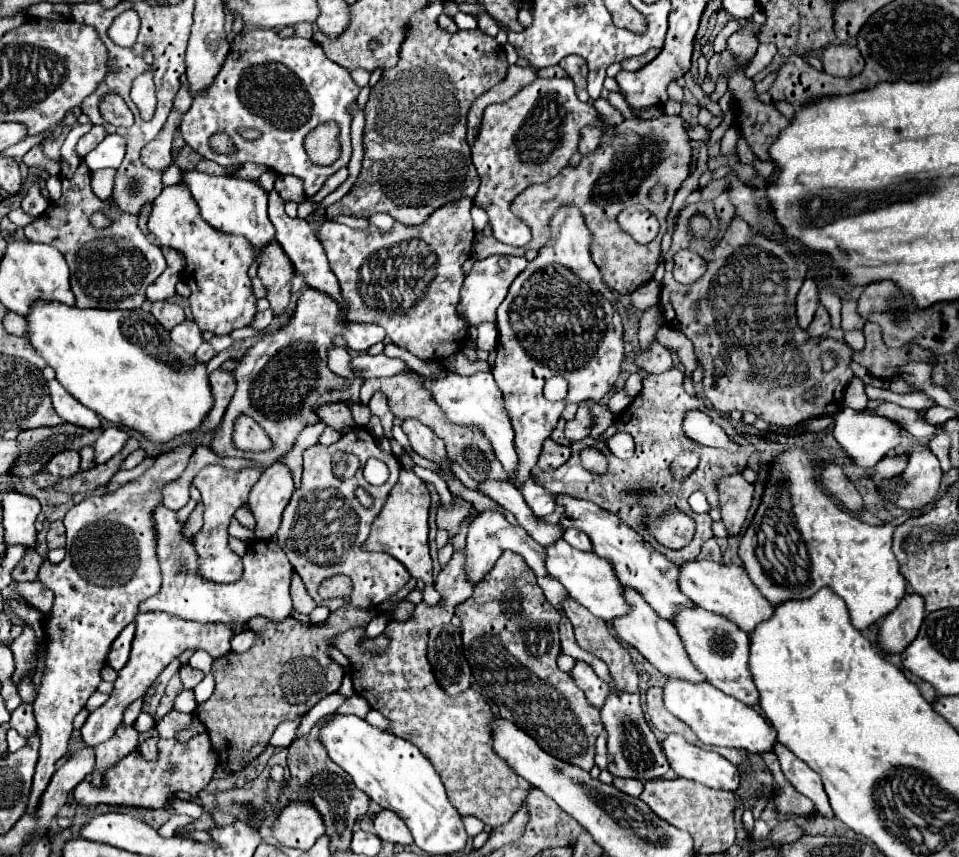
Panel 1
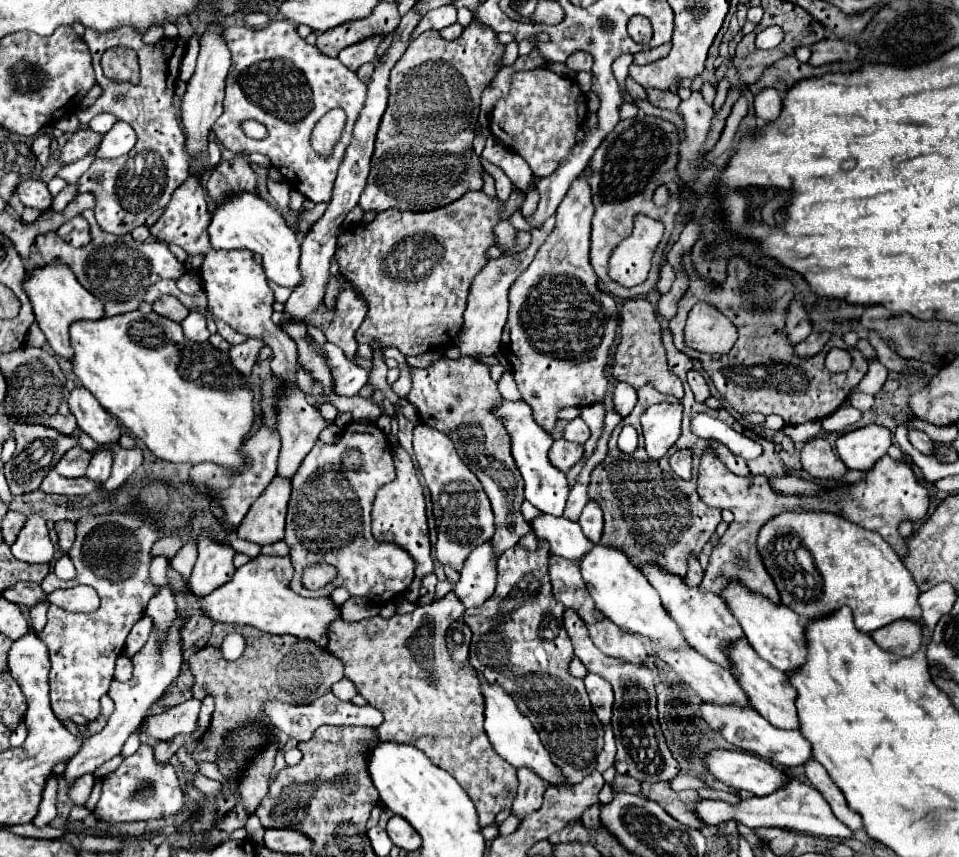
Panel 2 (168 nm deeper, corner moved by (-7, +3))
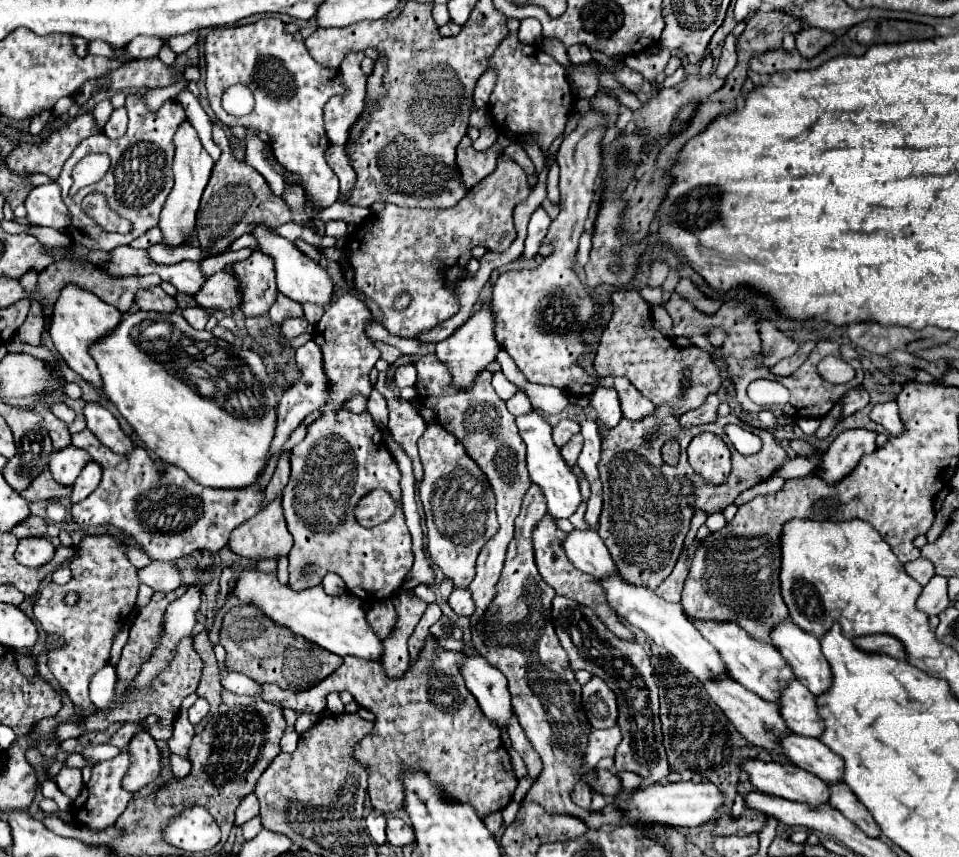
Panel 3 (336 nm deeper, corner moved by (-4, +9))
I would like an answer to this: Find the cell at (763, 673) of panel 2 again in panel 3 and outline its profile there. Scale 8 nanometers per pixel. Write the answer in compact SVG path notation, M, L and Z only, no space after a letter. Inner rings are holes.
M789 681L783 689L779 713L787 721L787 727L797 735L819 739L819 733L823 733L823 721L819 721L815 709L815 695L799 681Z

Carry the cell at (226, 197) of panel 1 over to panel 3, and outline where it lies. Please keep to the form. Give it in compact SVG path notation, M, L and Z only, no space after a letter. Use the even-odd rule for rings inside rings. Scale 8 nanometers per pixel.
M265 225L255 227L253 235L259 241L259 249L275 259L277 287L279 287L279 291L285 297L289 297L289 299L293 299L297 303L317 303L317 305L329 305L331 303L335 283L333 283L333 279L327 275L327 271L319 263L315 263L313 259L309 259L307 255L303 255L291 241L287 241L287 239L275 235L275 233L271 233L269 227L265 227Z

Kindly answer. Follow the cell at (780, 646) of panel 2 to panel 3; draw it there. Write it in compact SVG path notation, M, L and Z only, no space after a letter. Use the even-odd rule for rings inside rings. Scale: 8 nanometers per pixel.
M783 621L773 629L771 639L777 651L793 667L797 681L801 681L813 695L827 691L827 685L831 685L831 669L815 635L805 633L793 621Z

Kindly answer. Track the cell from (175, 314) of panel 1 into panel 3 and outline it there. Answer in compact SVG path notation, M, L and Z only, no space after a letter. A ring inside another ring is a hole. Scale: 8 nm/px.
M161 287L143 289L143 293L139 293L139 295L135 297L135 303L139 305L141 311L157 311L157 313L179 311L177 301L175 301L173 297L169 297Z

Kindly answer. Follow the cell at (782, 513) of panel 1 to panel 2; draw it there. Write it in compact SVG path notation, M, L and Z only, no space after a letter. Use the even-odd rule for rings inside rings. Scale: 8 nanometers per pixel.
M790 511L770 519L758 533L758 553L770 573L780 601L794 609L802 619L814 619L826 615L842 605L848 605L854 613L856 629L872 633L896 619L920 619L922 611L918 605L918 587L914 577L908 573L896 551L874 531L868 531L848 519L828 511ZM798 549L810 555L810 561L798 561Z

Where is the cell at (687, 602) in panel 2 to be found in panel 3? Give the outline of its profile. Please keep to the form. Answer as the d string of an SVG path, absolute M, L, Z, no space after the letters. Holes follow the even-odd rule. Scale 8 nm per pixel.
M693 621L693 623L701 631L701 635L719 649L723 661L727 663L731 677L737 683L741 683L743 687L747 687L749 691L753 691L761 699L767 699L771 703L779 703L779 693L783 691L783 685L787 685L787 681L791 681L791 679L795 679L795 675L791 673L791 665L787 665L787 661L783 661L783 657L779 657L779 653L775 653L775 647L763 645L763 643L751 639L747 635L747 631L741 629L733 621L729 621L729 623Z

